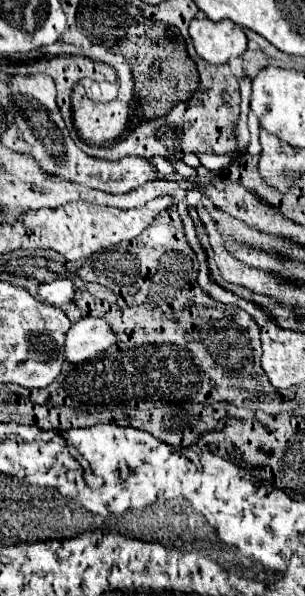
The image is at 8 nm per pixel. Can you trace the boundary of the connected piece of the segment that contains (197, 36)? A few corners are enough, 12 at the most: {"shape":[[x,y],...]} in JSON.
{"shape":[[192,20],[200,58],[226,64],[246,52],[246,34],[232,22]]}

